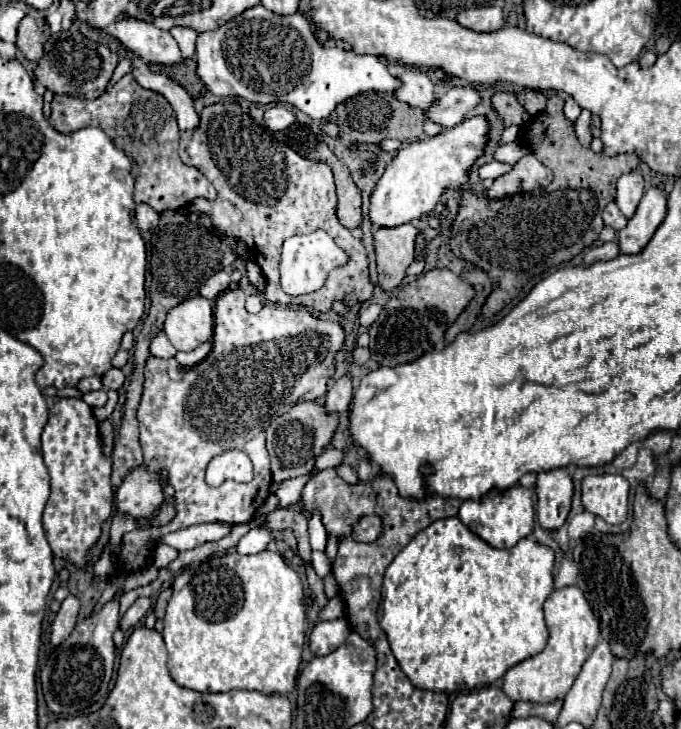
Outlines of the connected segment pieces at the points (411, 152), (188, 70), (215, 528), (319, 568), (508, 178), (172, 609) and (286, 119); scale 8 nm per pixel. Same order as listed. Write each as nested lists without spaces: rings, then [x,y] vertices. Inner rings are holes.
[[[476,116],[460,122],[458,126],[446,130],[444,134],[420,142],[412,142],[400,148],[396,158],[386,166],[382,178],[376,182],[370,194],[368,218],[372,226],[396,228],[430,214],[444,190],[466,182],[468,168],[484,150],[486,134],[488,134],[486,120]]]
[[[194,58],[182,60],[180,64],[174,64],[174,66],[162,66],[162,72],[168,74],[172,80],[176,80],[180,86],[184,86],[192,98],[200,98],[206,92],[204,84],[196,76],[196,60]]]
[[[212,522],[212,524],[198,524],[176,532],[160,536],[160,540],[152,540],[152,548],[160,546],[160,544],[172,544],[172,548],[176,550],[190,550],[196,548],[204,542],[212,542],[212,540],[220,540],[230,532],[228,524],[220,524],[220,522]]]
[[[312,552],[312,566],[320,578],[326,578],[330,574],[330,562],[324,552]]]
[[[526,154],[514,164],[510,172],[498,176],[486,194],[490,198],[502,198],[520,192],[530,192],[534,188],[548,186],[550,182],[552,172],[534,154]]]
[[[262,550],[252,556],[228,552],[214,556],[200,564],[190,564],[174,580],[174,594],[166,608],[162,632],[168,648],[168,670],[178,686],[196,692],[230,692],[240,688],[286,696],[296,684],[306,624],[304,586],[296,570],[278,552]]]
[[[272,106],[264,112],[264,122],[270,130],[286,130],[296,122],[296,116],[288,106]]]

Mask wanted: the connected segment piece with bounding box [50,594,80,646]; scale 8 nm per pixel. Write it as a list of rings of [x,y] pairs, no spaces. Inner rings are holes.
[[[70,594],[62,602],[62,608],[60,608],[60,612],[52,624],[52,638],[50,640],[54,646],[58,646],[60,642],[64,642],[70,636],[70,632],[74,630],[78,612],[80,612],[80,600],[74,594]]]

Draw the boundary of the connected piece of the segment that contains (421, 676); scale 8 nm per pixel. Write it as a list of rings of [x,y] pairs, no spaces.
[[[444,518],[444,520],[436,520],[432,522],[428,528],[424,528],[424,532],[418,532],[408,546],[404,546],[398,556],[394,558],[394,562],[386,568],[384,574],[384,584],[382,584],[382,610],[380,610],[380,626],[384,628],[392,654],[400,664],[400,670],[408,676],[408,680],[422,690],[434,690],[434,692],[466,692],[472,688],[482,688],[488,686],[492,682],[496,682],[498,678],[502,678],[512,666],[516,666],[518,662],[538,654],[544,650],[546,640],[548,640],[548,630],[544,624],[544,614],[542,614],[542,604],[548,598],[548,594],[554,590],[552,584],[552,568],[554,568],[554,552],[546,546],[540,546],[538,542],[532,542],[530,538],[522,538],[514,548],[504,548],[504,550],[496,550],[492,546],[488,546],[482,538],[478,538],[476,534],[472,534],[458,518]]]

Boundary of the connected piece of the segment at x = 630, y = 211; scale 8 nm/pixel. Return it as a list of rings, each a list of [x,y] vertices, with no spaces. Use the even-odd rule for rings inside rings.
[[[638,172],[620,176],[616,190],[616,204],[626,218],[632,218],[644,194],[644,178]]]

